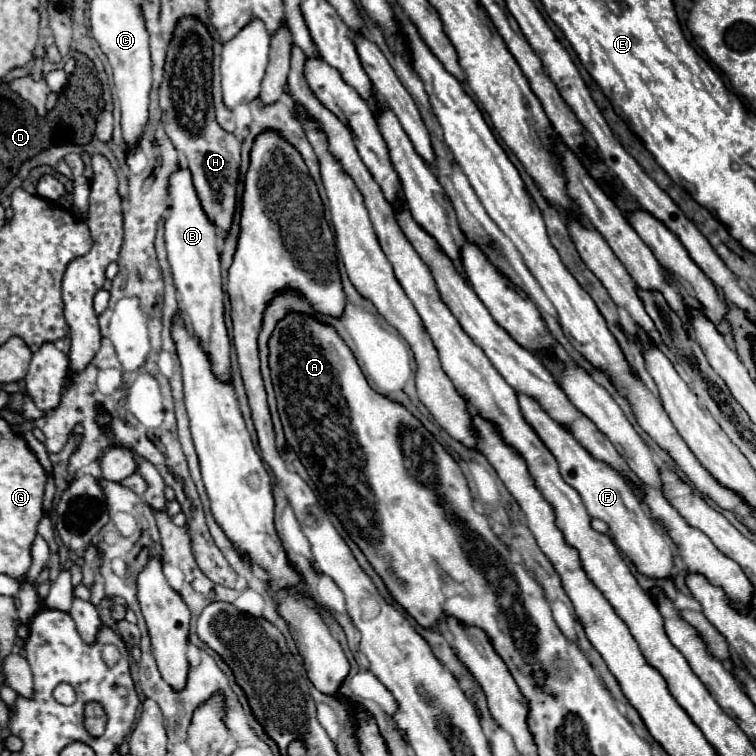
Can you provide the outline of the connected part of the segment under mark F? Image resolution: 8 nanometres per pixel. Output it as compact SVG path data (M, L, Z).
M517 393L517 401L519 401L519 407L521 407L521 413L523 413L525 421L535 429L539 439L553 453L553 457L559 463L561 477L565 479L565 483L569 483L573 489L577 489L577 493L581 495L589 515L597 517L597 519L601 519L601 521L605 521L609 525L609 531L611 531L611 537L613 537L615 545L625 555L629 555L633 559L635 567L641 573L657 577L657 579L659 577L669 577L671 569L675 565L673 543L671 543L671 539L667 539L667 535L661 533L661 529L647 515L645 507L631 493L631 489L627 487L627 483L621 477L621 473L617 469L613 469L611 465L595 459L571 435L571 431L567 431L563 425L555 423L555 419L551 419L547 415L547 411L543 411L543 407L539 407L539 403L535 403L535 399L531 399L529 395L519 395Z

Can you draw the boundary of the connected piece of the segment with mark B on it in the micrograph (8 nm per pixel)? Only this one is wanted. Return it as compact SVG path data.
M179 167L169 177L169 201L171 215L165 219L165 243L167 255L177 287L179 309L189 321L195 337L201 341L205 351L213 361L213 373L219 379L231 379L229 375L229 337L223 321L223 289L221 289L221 265L217 251L217 235L215 225L203 211L199 203L199 195L193 187L191 171L187 167Z

